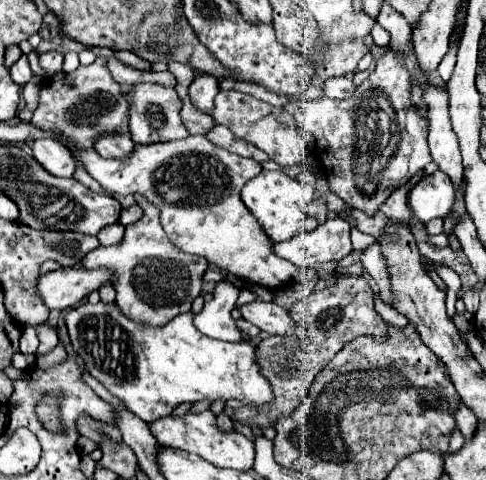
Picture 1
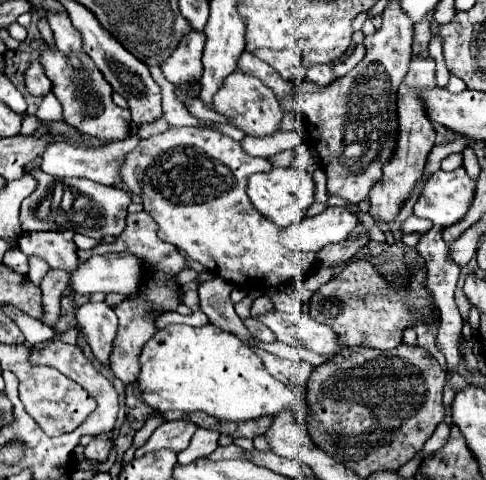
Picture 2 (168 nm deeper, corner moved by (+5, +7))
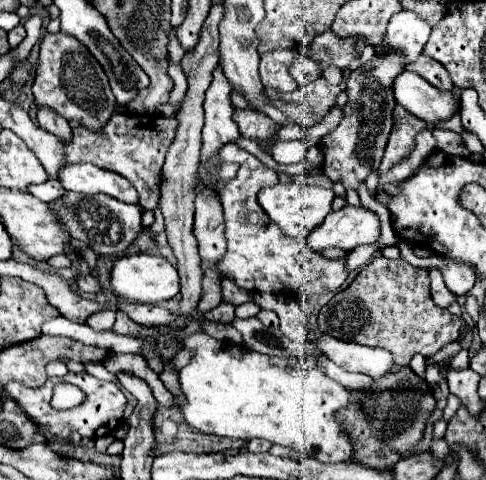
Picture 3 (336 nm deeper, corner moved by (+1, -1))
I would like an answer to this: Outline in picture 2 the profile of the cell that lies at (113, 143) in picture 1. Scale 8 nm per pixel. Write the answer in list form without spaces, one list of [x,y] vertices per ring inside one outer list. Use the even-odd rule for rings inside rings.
[[[45,44],[39,50],[39,60],[41,66],[45,68],[45,76],[53,82],[53,94],[63,106],[65,122],[73,128],[79,128],[85,134],[93,134],[95,138],[101,138],[103,142],[115,142],[115,140],[125,140],[127,136],[133,134],[131,124],[131,114],[129,110],[123,110],[113,104],[111,100],[111,86],[99,72],[99,68],[93,64],[93,60],[83,54],[83,52],[71,52],[63,54],[55,46]]]

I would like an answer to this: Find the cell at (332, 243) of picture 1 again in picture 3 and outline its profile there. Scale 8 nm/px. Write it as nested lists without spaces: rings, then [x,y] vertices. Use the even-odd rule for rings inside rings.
[[[345,206],[339,212],[331,212],[311,234],[309,248],[321,252],[325,248],[337,246],[341,250],[353,250],[359,244],[373,244],[379,238],[379,218],[355,206]]]

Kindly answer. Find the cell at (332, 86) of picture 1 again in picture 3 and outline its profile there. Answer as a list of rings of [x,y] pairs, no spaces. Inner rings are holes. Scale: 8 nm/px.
[[[299,56],[297,58],[297,64],[293,66],[293,76],[297,78],[297,82],[301,86],[307,86],[307,84],[315,82],[321,76],[321,70],[319,70],[319,66],[311,58]]]

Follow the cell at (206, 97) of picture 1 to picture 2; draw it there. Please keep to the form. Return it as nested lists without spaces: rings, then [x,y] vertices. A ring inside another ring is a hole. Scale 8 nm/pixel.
[[[191,30],[181,44],[177,44],[175,52],[161,64],[161,70],[165,78],[173,84],[199,84],[203,64],[201,64],[201,54],[205,46],[205,34]]]

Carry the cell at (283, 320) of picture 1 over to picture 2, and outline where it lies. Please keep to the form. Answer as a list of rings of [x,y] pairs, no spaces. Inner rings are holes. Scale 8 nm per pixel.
[[[269,312],[265,316],[259,316],[263,324],[267,324],[277,340],[313,350],[317,354],[325,356],[335,356],[345,350],[345,346],[339,344],[339,336],[325,324],[315,322],[309,314],[299,312],[299,314],[285,314],[285,312]]]

